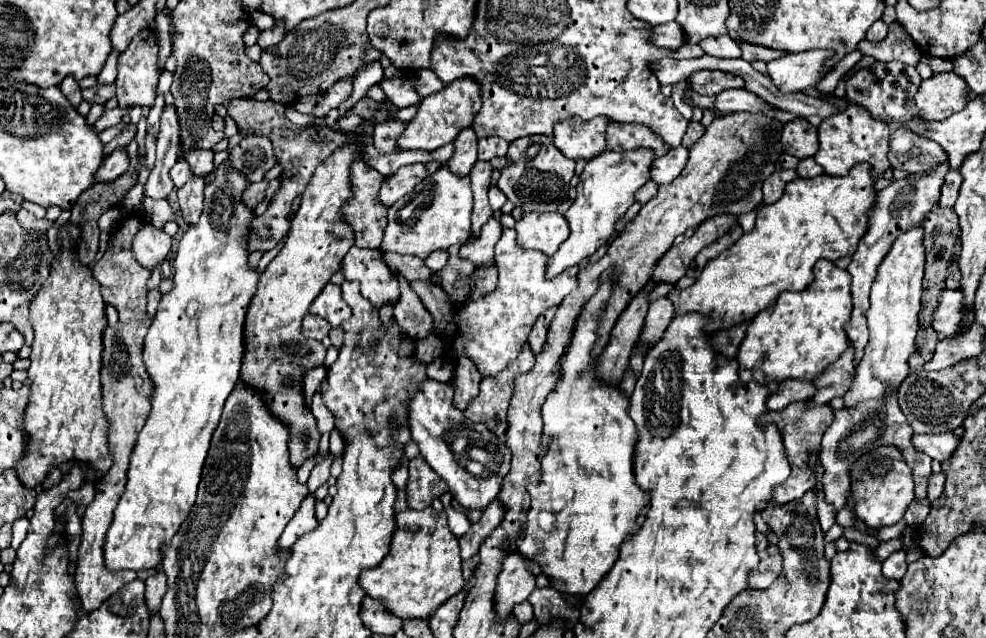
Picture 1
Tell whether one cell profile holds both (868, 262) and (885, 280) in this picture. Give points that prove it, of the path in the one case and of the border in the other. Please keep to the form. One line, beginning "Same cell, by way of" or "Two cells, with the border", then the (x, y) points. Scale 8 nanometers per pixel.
Two cells, with the border (866, 315), (870, 308), (870, 291), (878, 274), (878, 267), (882, 264), (894, 241), (899, 237)

